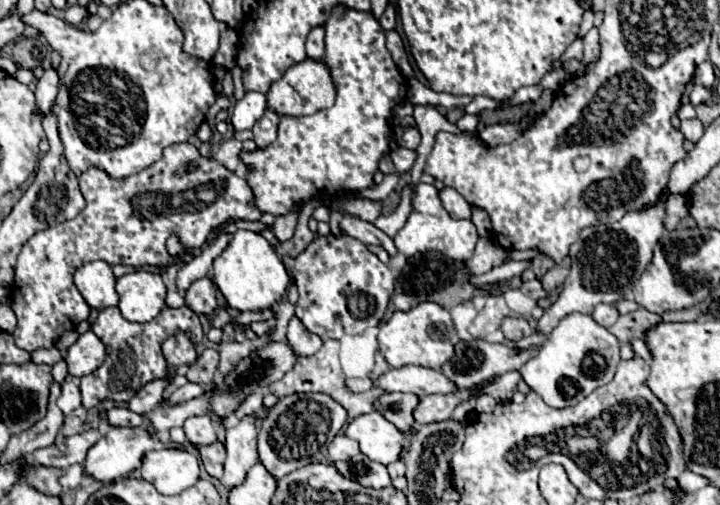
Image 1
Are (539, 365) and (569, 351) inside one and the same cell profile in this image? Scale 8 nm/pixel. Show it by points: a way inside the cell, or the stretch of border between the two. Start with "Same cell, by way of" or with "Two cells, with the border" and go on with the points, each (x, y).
Same cell, by way of (554, 358)

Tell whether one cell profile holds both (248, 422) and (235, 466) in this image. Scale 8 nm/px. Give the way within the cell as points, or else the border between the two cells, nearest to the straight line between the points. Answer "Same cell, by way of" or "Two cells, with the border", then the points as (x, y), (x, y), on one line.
Same cell, by way of (245, 446)

